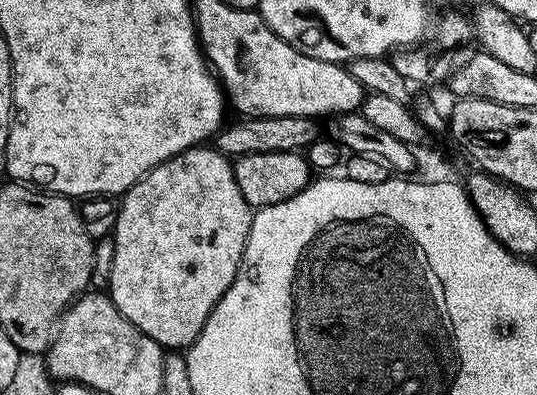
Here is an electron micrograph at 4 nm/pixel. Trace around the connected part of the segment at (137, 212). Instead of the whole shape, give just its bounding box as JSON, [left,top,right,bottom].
[107,147,254,351]

